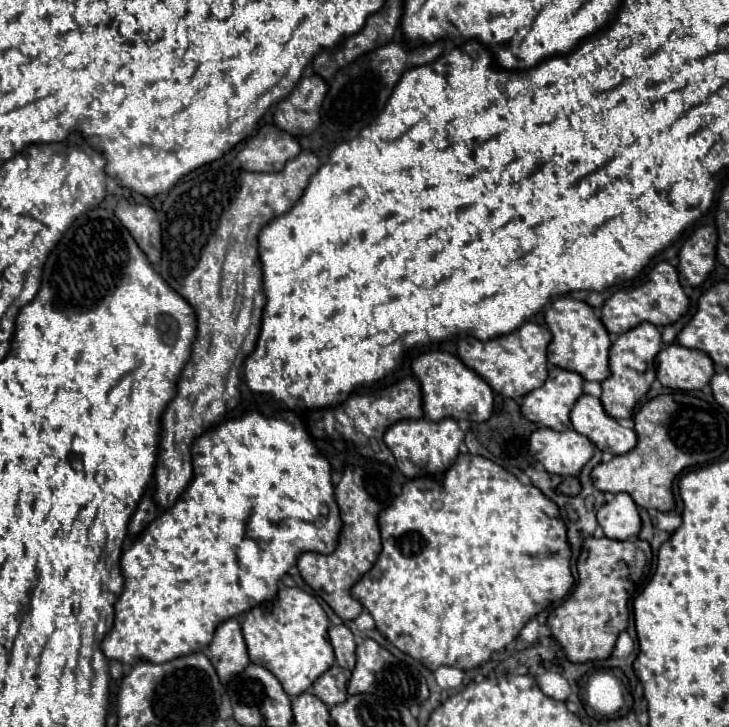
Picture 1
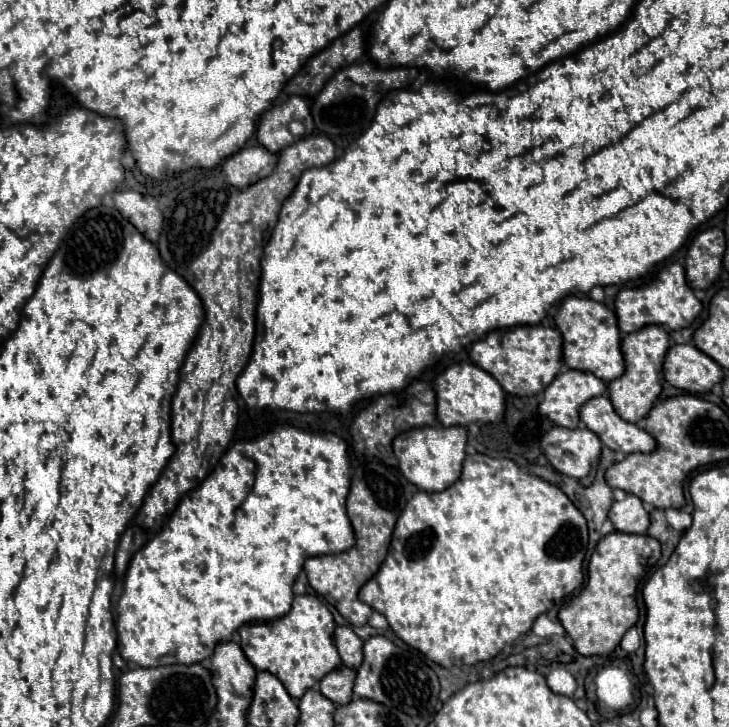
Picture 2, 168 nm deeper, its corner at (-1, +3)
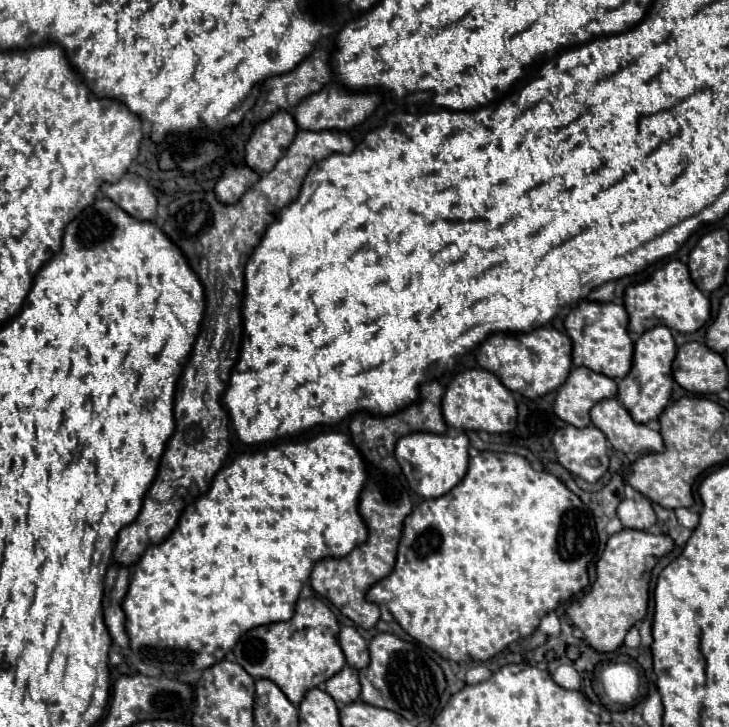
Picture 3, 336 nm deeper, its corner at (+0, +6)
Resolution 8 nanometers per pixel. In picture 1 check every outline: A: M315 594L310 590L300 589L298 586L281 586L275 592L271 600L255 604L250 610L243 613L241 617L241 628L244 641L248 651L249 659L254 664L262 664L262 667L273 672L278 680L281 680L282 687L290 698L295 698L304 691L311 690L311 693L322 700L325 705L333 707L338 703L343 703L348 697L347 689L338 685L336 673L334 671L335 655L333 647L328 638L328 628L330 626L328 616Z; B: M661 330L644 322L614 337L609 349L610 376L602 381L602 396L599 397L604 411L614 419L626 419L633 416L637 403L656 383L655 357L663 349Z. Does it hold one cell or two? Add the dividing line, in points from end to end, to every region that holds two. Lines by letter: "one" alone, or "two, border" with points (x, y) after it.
A: two, border (333, 669), (325, 670), (311, 685), (311, 689)
B: one

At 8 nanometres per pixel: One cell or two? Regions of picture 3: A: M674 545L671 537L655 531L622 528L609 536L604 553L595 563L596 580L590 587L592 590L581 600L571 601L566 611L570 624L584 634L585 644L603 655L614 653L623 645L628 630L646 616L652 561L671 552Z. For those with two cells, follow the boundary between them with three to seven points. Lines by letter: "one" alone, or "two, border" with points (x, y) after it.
A: one

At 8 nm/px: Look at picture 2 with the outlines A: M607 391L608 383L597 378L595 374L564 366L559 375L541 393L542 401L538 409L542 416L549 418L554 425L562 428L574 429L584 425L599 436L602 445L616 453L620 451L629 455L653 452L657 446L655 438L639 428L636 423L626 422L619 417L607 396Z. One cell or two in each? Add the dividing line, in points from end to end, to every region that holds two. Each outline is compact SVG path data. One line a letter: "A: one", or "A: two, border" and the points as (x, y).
A: two, border (606, 395), (602, 394), (591, 397), (579, 409), (581, 424)

